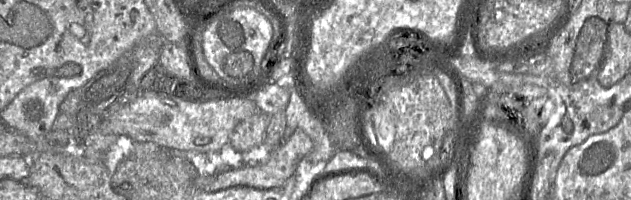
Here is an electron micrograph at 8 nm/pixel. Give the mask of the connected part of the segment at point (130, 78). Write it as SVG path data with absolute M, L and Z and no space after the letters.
M156 26L156 33L153 33L147 37L142 38L132 49L129 51L125 52L122 56L120 56L114 63L112 63L109 67L101 70L98 72L92 79L90 79L84 86L79 88L79 95L78 95L78 105L77 105L77 111L74 114L74 121L71 122L71 127L70 129L66 130L69 133L69 144L68 146L64 149L64 152L58 152L62 154L69 154L72 156L76 156L79 158L82 158L83 160L86 160L88 162L102 162L108 169L110 169L110 174L112 174L112 169L120 163L125 157L128 157L132 152L133 152L133 146L134 146L134 141L128 136L118 136L117 141L109 148L109 150L102 154L102 150L106 149L108 144L113 141L115 138L113 136L108 136L108 137L103 137L103 134L110 134L110 133L103 133L101 131L101 124L102 122L111 116L113 113L115 113L117 110L119 110L122 106L125 104L129 103L130 101L134 100L138 95L139 95L139 84L141 83L142 78L144 77L144 74L152 68L154 65L158 64L160 52L162 49L162 46L164 44L165 40L164 38L157 32L157 26Z

